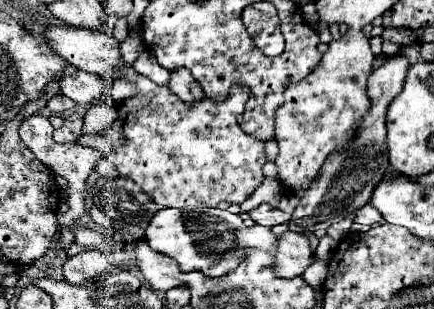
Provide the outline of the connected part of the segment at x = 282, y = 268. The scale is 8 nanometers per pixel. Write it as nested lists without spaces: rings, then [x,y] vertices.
[[[286,231],[278,239],[278,251],[276,251],[276,275],[294,279],[304,275],[306,267],[314,261],[314,251],[310,249],[308,237],[304,233]]]

